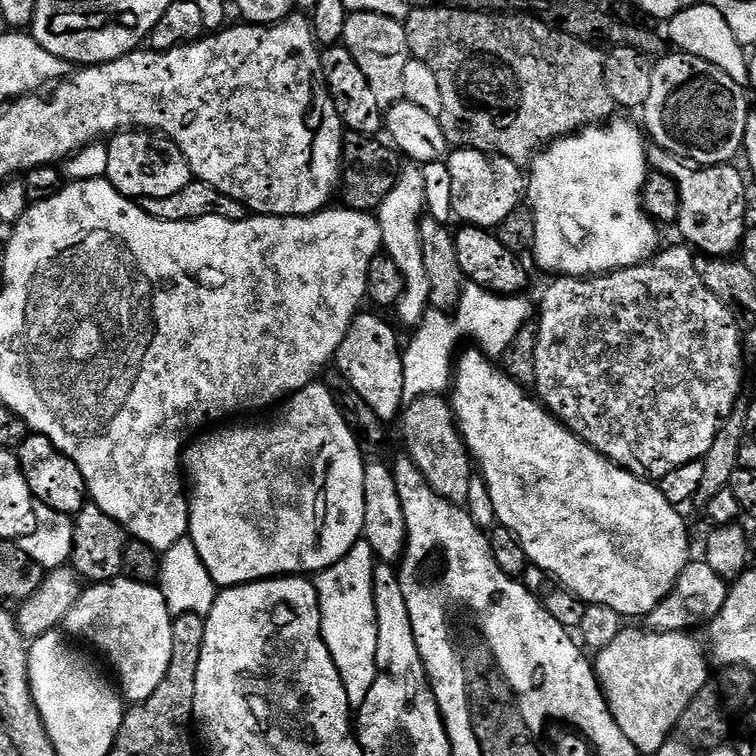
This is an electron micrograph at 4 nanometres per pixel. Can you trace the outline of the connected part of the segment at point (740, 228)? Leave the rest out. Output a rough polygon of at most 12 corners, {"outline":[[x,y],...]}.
{"outline":[[652,146],[649,169],[680,191],[683,243],[731,257],[748,188],[735,163],[689,166]]}

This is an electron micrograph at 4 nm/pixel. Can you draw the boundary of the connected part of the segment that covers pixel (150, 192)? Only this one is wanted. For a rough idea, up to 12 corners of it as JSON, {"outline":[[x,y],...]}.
{"outline":[[146,130],[107,141],[106,179],[129,198],[170,198],[194,177]]}

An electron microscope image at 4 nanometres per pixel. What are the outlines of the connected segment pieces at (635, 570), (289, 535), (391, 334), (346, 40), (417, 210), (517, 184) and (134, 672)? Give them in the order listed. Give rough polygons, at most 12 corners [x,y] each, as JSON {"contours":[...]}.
{"contours":[[[479,347],[450,403],[499,527],[647,617],[690,559],[653,481]],[[327,383],[182,453],[217,589],[319,574],[363,537]],[[357,315],[334,360],[378,418],[406,404],[396,332]],[[349,12],[342,43],[387,110],[404,94],[403,23]],[[405,163],[378,209],[382,248],[404,293],[394,305],[408,330],[430,305],[420,217],[421,165]],[[473,148],[447,157],[453,217],[494,230],[521,207],[526,176]],[[156,584],[85,587],[62,628],[134,705],[162,686],[173,619]]]}

